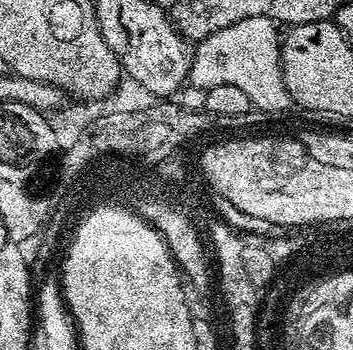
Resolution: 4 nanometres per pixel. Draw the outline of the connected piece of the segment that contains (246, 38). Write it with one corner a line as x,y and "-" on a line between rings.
252,16
238,23
231,24
228,28
220,28
212,32
210,36
204,38
195,48
189,82
191,86
202,90
210,87
221,86
222,83
233,84
241,88
251,98
253,106
266,113
266,111
282,111
288,105
291,106
292,100
286,91
284,73
281,71
280,63
280,33
277,24
269,20
266,16

